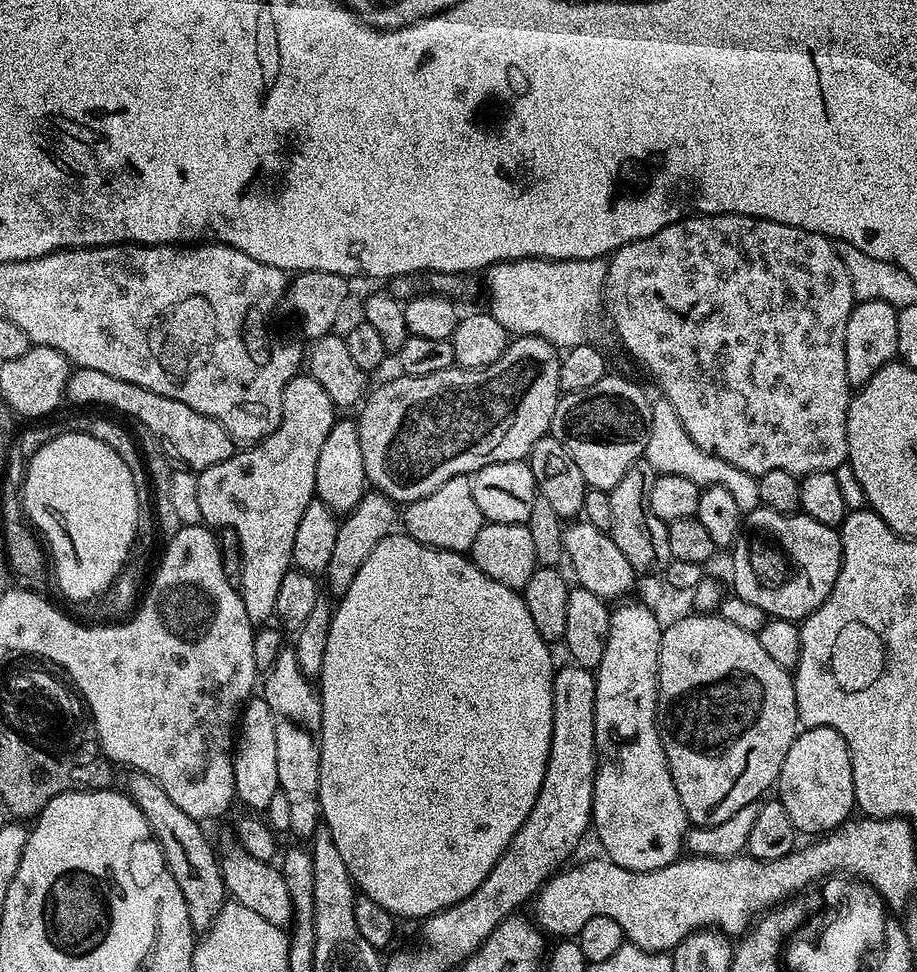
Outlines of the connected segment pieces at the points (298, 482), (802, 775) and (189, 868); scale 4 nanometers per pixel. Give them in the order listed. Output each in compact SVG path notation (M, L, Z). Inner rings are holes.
M297 374L282 394L280 425L259 444L233 451L226 462L197 475L203 523L216 530L234 530L240 539L242 582L238 591L253 625L273 619L282 578L293 567L294 530L316 494L318 454L337 419L338 409L330 402L330 394L312 376Z
M804 728L782 762L779 788L778 799L790 813L797 833L827 834L845 823L853 815L856 799L852 759L842 734L832 728Z
M133 771L128 780L126 795L142 810L146 822L150 826L152 836L164 855L164 864L170 870L174 882L178 882L178 890L182 890L182 898L186 898L186 910L190 914L190 926L193 933L203 934L218 918L222 906L226 903L224 879L220 873L218 852L212 849L208 836L203 832L201 821L190 818L174 801L166 795L166 790L154 782L146 774Z

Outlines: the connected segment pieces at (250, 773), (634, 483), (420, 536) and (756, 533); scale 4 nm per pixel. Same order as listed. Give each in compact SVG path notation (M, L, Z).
M262 698L249 699L244 705L238 721L238 735L234 740L234 782L236 783L236 800L244 803L248 810L260 808L267 810L272 804L274 794L280 791L278 782L277 747L274 743L274 714Z
M641 458L622 474L622 482L614 486L608 493L610 498L610 514L612 515L612 541L626 554L630 566L637 573L664 574L668 571L668 563L672 561L670 554L670 538L668 537L668 525L650 506L650 486L654 486L657 471L647 458Z
M455 476L450 482L442 482L438 490L412 501L402 512L404 532L431 548L441 548L451 552L467 553L478 530L484 528L486 521L478 502L474 502L472 481L468 476Z
M761 506L743 517L740 536L736 539L730 555L735 595L746 602L754 603L768 618L800 622L811 612L818 610L822 602L826 602L840 573L842 546L837 529L803 514L785 514Z

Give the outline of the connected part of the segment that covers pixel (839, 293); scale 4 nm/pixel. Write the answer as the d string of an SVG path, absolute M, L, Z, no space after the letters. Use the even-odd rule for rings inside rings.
M697 214L668 224L652 236L635 240L611 253L604 283L602 308L612 319L612 328L624 348L660 383L663 399L674 406L686 434L706 454L722 458L743 472L759 477L770 470L786 470L797 478L811 472L835 472L848 459L846 422L848 404L854 395L846 374L846 322L854 307L850 274L837 245L817 232L765 220L759 216Z

